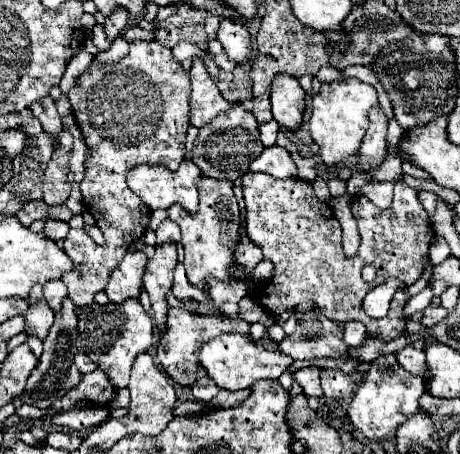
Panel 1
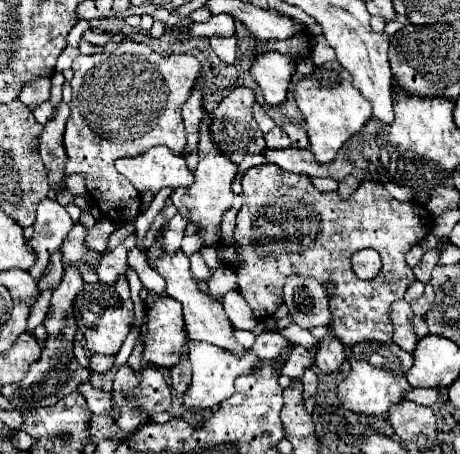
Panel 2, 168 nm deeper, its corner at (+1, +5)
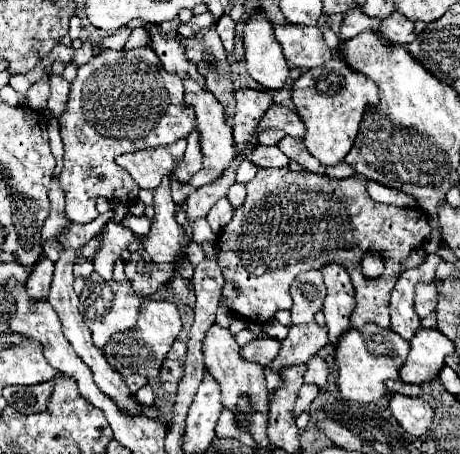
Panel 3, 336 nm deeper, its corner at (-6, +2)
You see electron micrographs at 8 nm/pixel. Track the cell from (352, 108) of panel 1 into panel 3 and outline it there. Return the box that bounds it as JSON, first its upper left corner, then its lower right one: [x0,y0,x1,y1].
[291,57,377,165]

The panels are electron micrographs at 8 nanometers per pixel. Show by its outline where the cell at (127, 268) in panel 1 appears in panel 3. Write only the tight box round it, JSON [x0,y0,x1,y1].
[93,219,135,281]

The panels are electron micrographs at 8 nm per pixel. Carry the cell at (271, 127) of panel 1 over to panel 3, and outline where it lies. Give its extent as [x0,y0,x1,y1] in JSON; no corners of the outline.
[279,137,323,173]

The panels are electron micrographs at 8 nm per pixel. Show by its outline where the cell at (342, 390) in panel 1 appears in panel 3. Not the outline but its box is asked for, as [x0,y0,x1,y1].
[321,263,355,345]

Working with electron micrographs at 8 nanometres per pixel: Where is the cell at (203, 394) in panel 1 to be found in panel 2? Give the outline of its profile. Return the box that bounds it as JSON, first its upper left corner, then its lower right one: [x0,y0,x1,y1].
[170,358,192,394]

